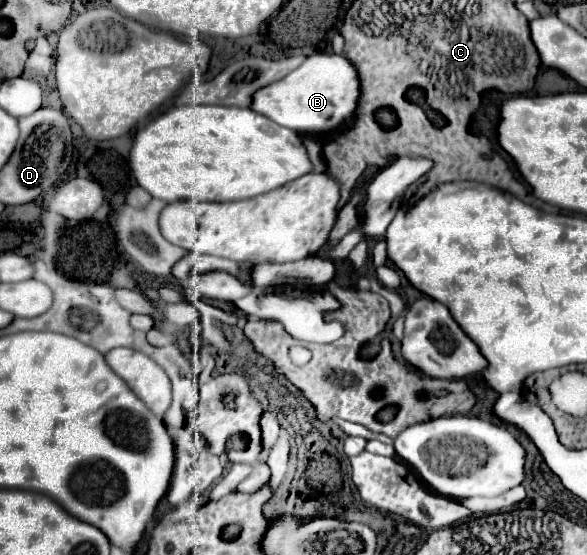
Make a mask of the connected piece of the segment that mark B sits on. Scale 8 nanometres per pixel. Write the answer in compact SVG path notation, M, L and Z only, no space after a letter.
M313 54L283 80L255 92L251 108L279 126L303 136L327 134L355 116L361 96L361 80L351 60L337 54Z

